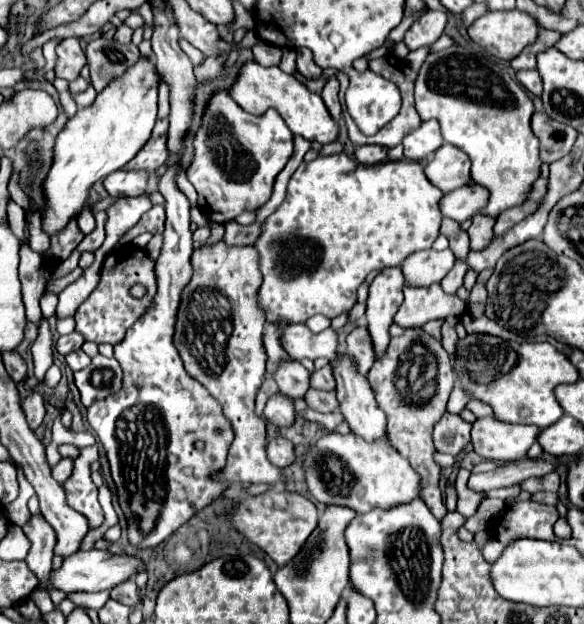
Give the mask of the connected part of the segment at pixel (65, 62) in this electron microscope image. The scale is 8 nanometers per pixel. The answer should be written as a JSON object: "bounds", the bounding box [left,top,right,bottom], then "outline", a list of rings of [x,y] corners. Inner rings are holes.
{"bounds":[56,38,86,82],"outline":[[[66,38],[56,46],[58,52],[58,64],[56,64],[56,76],[66,78],[68,82],[76,80],[80,76],[82,66],[86,64],[84,50],[80,48],[80,40],[76,38]]]}

